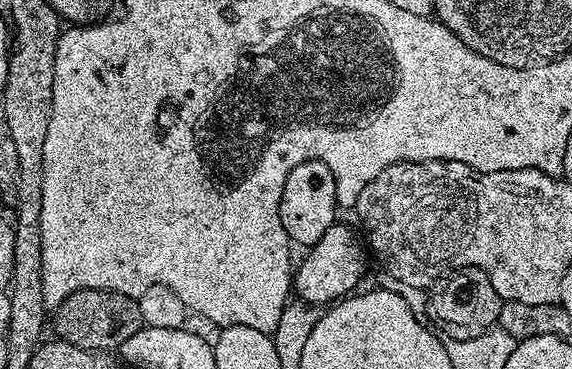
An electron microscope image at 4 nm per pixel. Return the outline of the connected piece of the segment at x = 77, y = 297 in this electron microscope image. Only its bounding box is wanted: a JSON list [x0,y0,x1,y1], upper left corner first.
[53,288,145,353]

